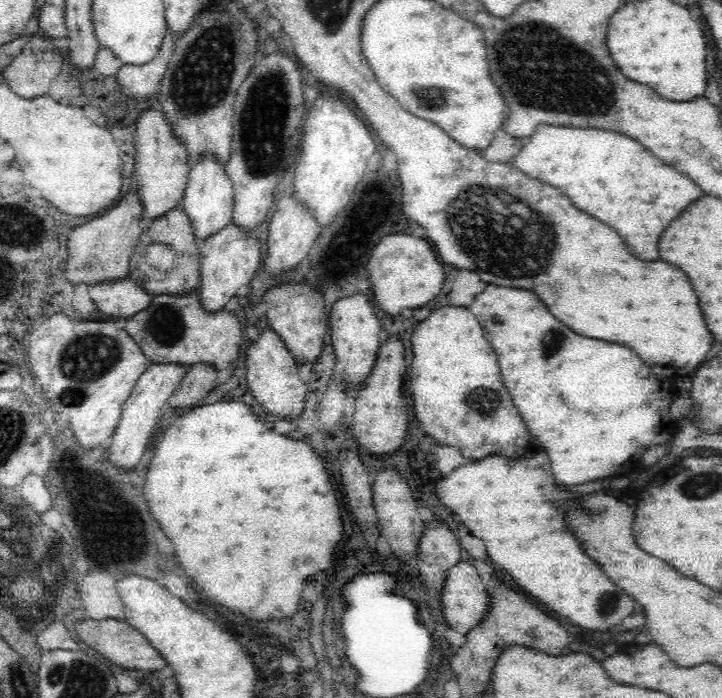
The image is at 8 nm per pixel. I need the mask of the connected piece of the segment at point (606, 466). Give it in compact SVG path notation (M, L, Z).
M488 284L476 295L470 312L480 320L488 342L498 354L504 384L528 424L530 434L540 440L550 456L558 484L576 486L630 472L650 446L666 444L674 436L677 422L670 418L668 408L677 399L675 383L668 382L668 378L666 382L660 382L630 348L572 332L556 320L530 290Z

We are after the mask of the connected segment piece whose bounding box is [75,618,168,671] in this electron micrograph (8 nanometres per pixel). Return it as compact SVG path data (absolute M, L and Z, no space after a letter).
M86 618L75 626L80 641L84 641L90 648L96 650L99 657L112 660L122 668L142 669L145 671L162 670L167 666L164 657L152 647L152 644L137 628L128 624L125 619L94 620Z

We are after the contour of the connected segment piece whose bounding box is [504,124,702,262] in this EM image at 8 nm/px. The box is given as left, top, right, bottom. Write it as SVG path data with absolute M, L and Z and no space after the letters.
M537 126L528 142L512 158L504 160L508 166L516 168L521 174L546 182L554 188L560 188L576 208L598 218L616 230L626 242L628 250L640 260L658 260L658 242L666 226L696 198L702 196L702 190L684 174L672 170L662 160L652 156L652 152L640 142L596 128L556 128L556 126Z

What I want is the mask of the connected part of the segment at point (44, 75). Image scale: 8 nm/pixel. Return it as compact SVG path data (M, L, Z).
M39 29L28 38L20 56L2 72L12 92L24 98L49 93L54 78L64 70L63 56L52 39Z

